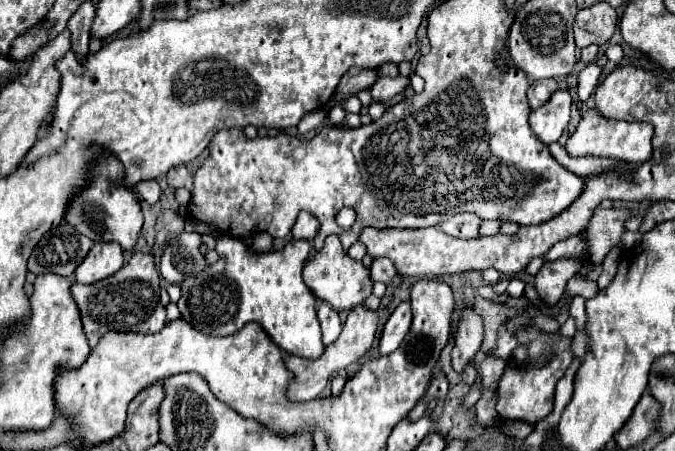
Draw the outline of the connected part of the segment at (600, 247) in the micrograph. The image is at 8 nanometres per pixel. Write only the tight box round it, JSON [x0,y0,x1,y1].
[581,208,631,264]

